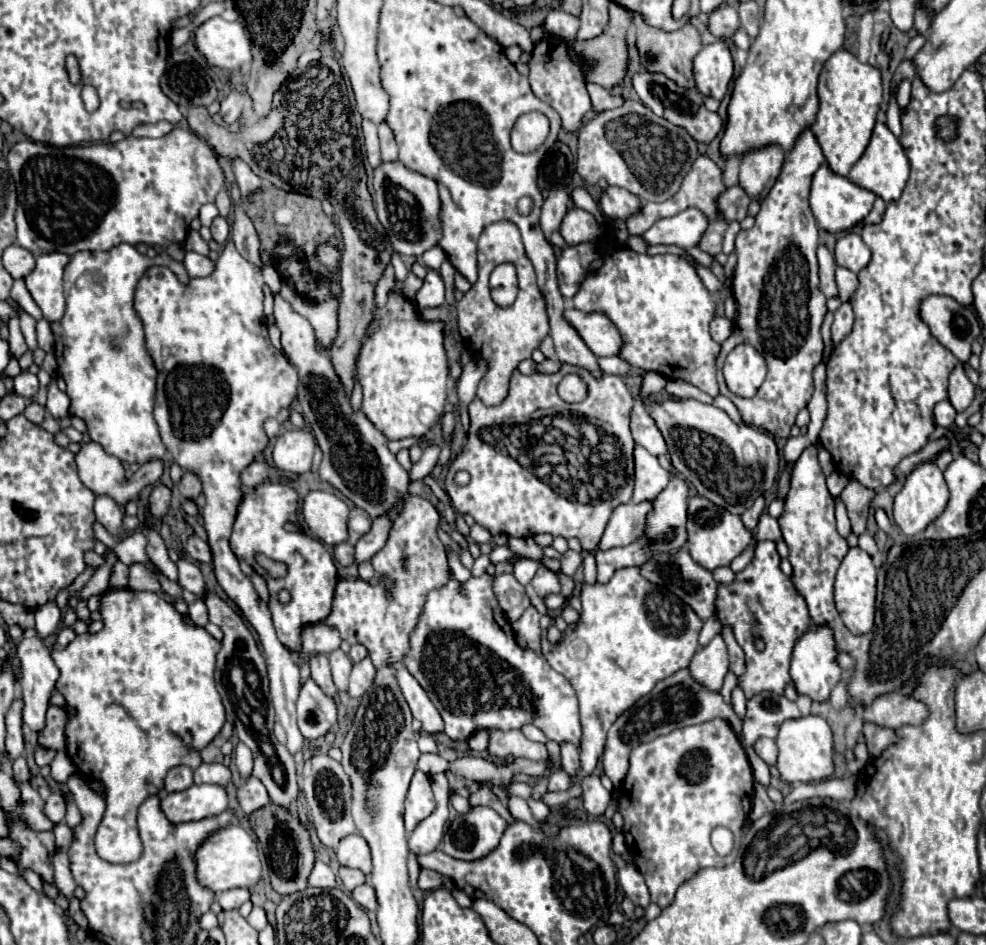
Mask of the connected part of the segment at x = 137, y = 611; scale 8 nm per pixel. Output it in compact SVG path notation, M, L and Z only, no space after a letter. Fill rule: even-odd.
M130 588L106 590L102 594L102 600L100 600L100 616L102 616L102 624L104 624L100 632L96 632L96 634L90 634L90 632L78 634L66 648L52 652L52 660L60 670L60 678L56 680L56 690L66 700L66 706L64 706L64 712L66 712L66 744L72 750L76 750L76 754L72 756L72 762L80 772L92 774L104 786L106 812L104 812L102 822L100 822L98 832L96 832L98 856L108 860L108 862L114 862L114 864L128 864L128 862L138 860L140 854L142 854L142 844L140 844L138 828L136 828L136 810L138 810L138 806L148 796L154 796L164 788L164 778L166 778L166 772L170 768L180 766L180 764L186 764L192 770L198 768L202 764L200 750L204 746L208 746L224 726L224 706L222 706L222 700L220 700L220 696L216 692L216 684L214 684L214 664L216 664L216 654L220 650L220 642L214 640L202 626L188 624L188 616L178 614L176 608L168 600L160 598L160 594L156 594L156 592L134 592Z

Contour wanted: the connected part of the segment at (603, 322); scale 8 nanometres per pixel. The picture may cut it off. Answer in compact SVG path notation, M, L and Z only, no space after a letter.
M576 308L566 310L566 320L578 330L586 346L596 356L618 356L622 348L622 336L604 312L580 312Z

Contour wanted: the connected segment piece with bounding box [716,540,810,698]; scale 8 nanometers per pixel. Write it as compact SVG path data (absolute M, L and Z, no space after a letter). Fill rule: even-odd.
M758 542L752 562L736 574L736 580L728 586L718 586L716 610L720 622L734 630L736 640L746 654L746 670L744 676L738 678L738 684L744 690L746 698L752 698L762 690L784 694L784 686L790 682L788 668L792 650L796 646L796 640L810 628L810 614L804 598L794 590L790 578L780 570L780 556L774 542ZM756 636L764 638L766 642L766 648L762 652L758 652L752 644Z

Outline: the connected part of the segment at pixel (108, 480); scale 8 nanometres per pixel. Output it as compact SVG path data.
M88 442L88 444L82 444L80 452L76 454L76 464L78 464L78 476L80 480L94 492L94 494L108 494L112 496L120 506L124 506L130 498L136 498L142 488L146 488L148 484L154 484L160 476L162 476L162 460L152 460L152 462L146 462L144 466L140 466L140 470L128 480L124 478L124 468L122 468L122 462L116 458L116 456L110 456L104 452L104 448L100 448L100 444L96 442Z

